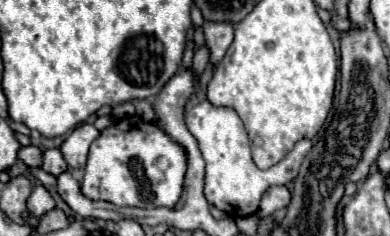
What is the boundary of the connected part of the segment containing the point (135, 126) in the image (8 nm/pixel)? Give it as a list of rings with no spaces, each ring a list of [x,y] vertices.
[[[134,116],[102,130],[100,138],[92,144],[82,182],[82,192],[92,200],[108,200],[120,206],[174,206],[182,194],[184,172],[184,148],[172,142],[166,132],[160,132],[156,124]]]

